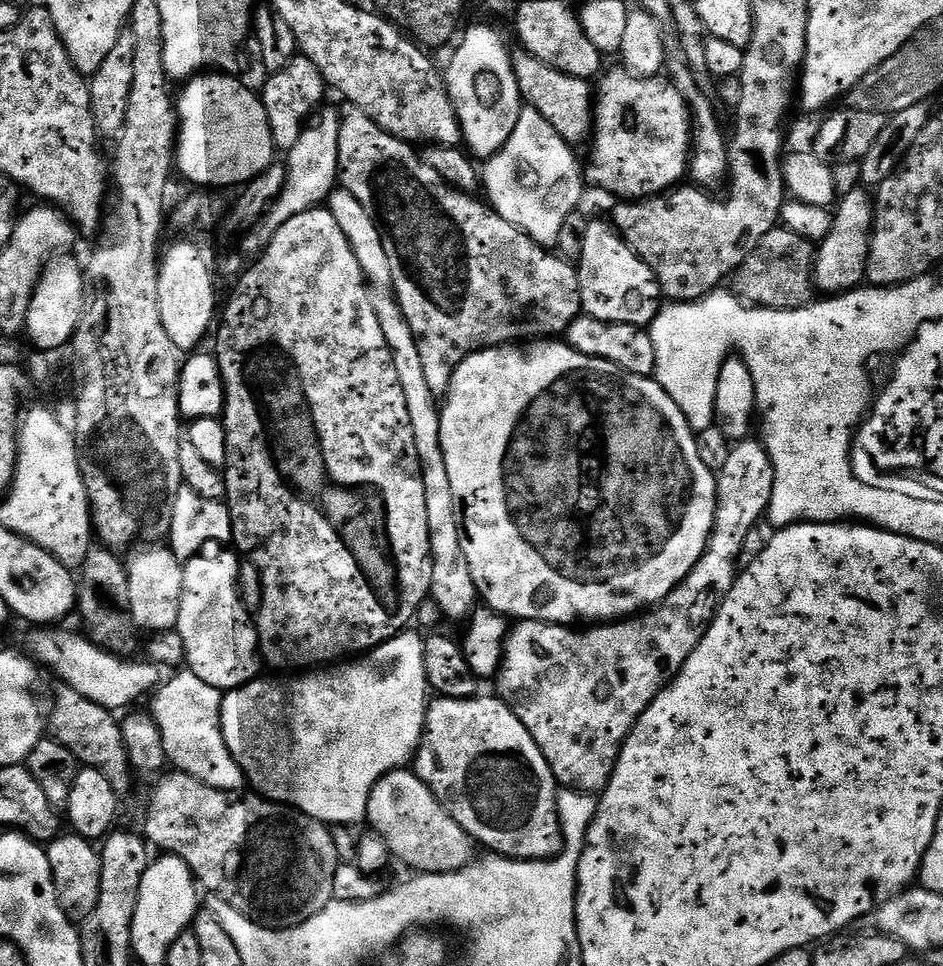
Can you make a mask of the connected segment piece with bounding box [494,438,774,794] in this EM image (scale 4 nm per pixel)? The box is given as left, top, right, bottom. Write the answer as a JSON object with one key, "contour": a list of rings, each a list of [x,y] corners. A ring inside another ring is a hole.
{"contour":[[[756,438],[735,441],[730,450],[730,458],[726,458],[726,466],[722,466],[722,470],[716,478],[716,513],[714,514],[712,533],[708,539],[706,550],[702,554],[700,561],[694,566],[694,570],[690,570],[688,577],[670,595],[664,600],[661,600],[659,604],[649,607],[639,614],[617,619],[615,622],[600,622],[595,626],[584,626],[581,627],[584,628],[581,632],[575,632],[577,630],[575,627],[562,624],[548,624],[545,620],[521,620],[509,631],[508,639],[504,642],[504,658],[500,662],[500,670],[495,677],[494,683],[500,687],[498,689],[500,699],[511,706],[514,714],[518,714],[522,726],[526,726],[526,730],[530,730],[534,742],[538,742],[538,746],[542,750],[546,762],[550,762],[550,770],[556,775],[557,785],[565,788],[575,788],[578,792],[586,792],[589,794],[599,794],[604,791],[605,786],[610,782],[610,778],[614,774],[616,759],[620,756],[624,739],[630,734],[630,730],[638,722],[641,714],[650,706],[653,698],[663,690],[668,681],[678,675],[686,662],[686,658],[690,658],[690,654],[694,654],[698,642],[702,642],[706,630],[712,625],[712,620],[716,617],[716,612],[720,608],[720,604],[728,597],[728,592],[738,575],[736,563],[739,565],[742,560],[740,554],[742,542],[746,542],[746,534],[750,534],[750,530],[754,530],[765,519],[773,490],[774,466],[770,462],[770,454],[764,448],[763,443]]]}

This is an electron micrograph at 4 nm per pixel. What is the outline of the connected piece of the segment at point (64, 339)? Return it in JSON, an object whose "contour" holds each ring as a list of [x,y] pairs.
{"contour":[[[64,254],[59,258],[53,258],[48,261],[44,272],[40,275],[40,280],[36,284],[36,292],[30,302],[28,311],[28,327],[26,336],[29,336],[37,344],[39,351],[44,354],[52,354],[55,348],[60,348],[64,343],[66,345],[76,334],[76,328],[82,323],[80,315],[84,312],[84,288],[86,289],[86,272],[76,260],[71,260],[71,255]]]}

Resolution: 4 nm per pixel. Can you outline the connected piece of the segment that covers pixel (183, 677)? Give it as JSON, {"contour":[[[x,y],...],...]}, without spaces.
{"contour":[[[180,670],[169,676],[172,677],[169,680],[167,677],[155,689],[154,695],[151,697],[151,700],[153,699],[152,708],[150,707],[150,715],[156,719],[156,725],[160,728],[162,734],[162,746],[164,747],[167,763],[175,771],[185,772],[187,776],[198,778],[198,782],[202,782],[211,788],[243,789],[246,784],[244,771],[242,766],[238,766],[238,762],[230,754],[220,725],[220,707],[224,701],[221,689],[210,686],[210,682],[202,682],[202,678],[195,676],[191,670]]]}

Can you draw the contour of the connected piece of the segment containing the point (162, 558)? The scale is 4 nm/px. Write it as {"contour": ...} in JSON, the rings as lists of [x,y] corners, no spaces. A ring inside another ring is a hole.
{"contour":[[[137,547],[131,553],[133,556],[127,557],[126,560],[128,581],[130,582],[130,610],[128,612],[132,616],[132,623],[136,625],[137,629],[144,631],[145,628],[148,634],[173,631],[178,622],[178,610],[184,589],[184,564],[172,553],[171,547],[139,548]]]}

